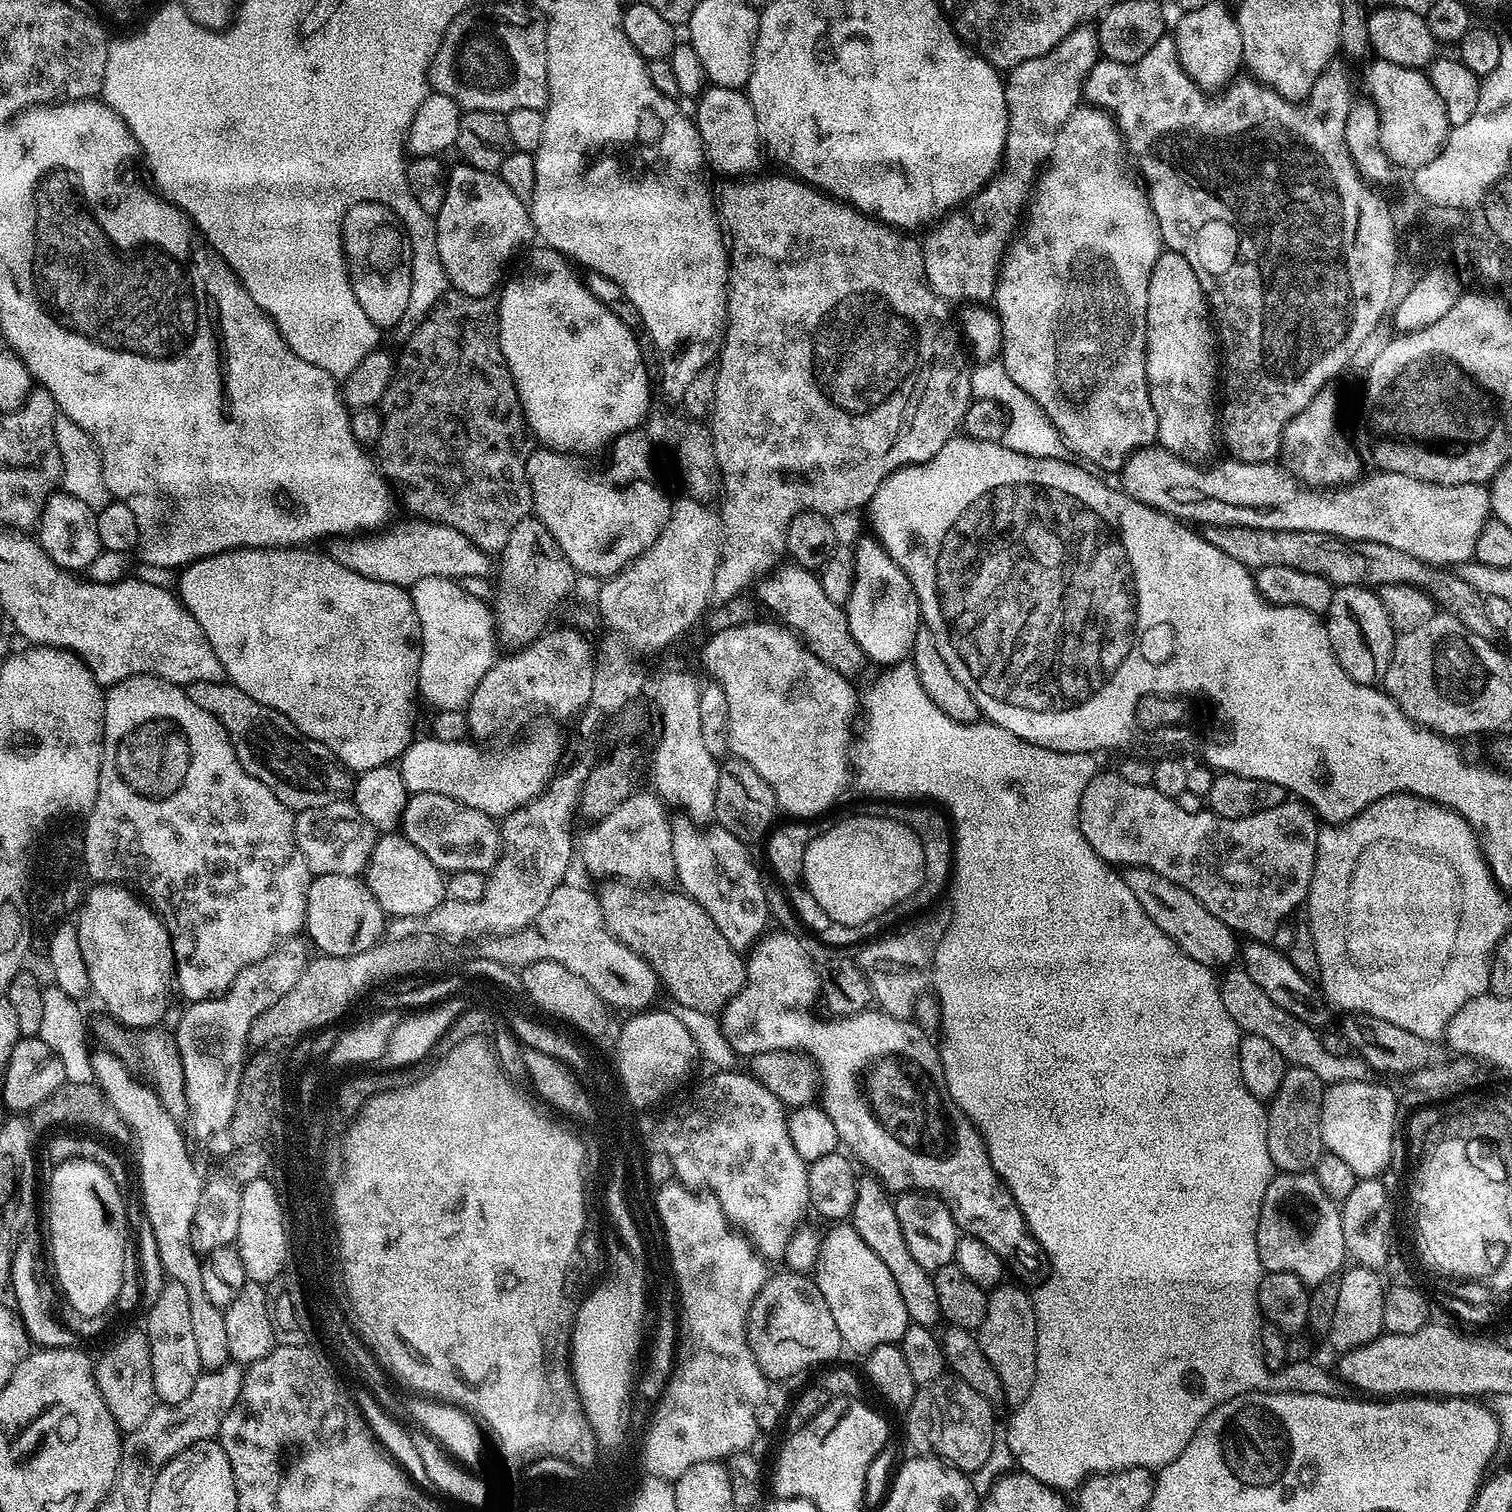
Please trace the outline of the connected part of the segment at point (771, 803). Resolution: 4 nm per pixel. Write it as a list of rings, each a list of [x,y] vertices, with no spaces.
[[[728,758],[720,764],[718,774],[718,790],[714,794],[714,820],[719,827],[726,829],[734,838],[738,838],[742,843],[752,846],[755,840],[763,841],[773,827],[778,805],[774,790],[750,766],[750,762]]]

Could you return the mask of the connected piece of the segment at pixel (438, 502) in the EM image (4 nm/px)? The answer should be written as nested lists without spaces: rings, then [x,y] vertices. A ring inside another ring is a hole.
[[[455,290],[445,292],[442,299],[428,311],[428,317],[407,337],[404,349],[400,352],[400,360],[395,361],[395,375],[389,382],[388,389],[378,403],[378,411],[383,417],[379,443],[375,445],[374,456],[378,461],[380,475],[385,481],[394,483],[400,487],[404,500],[413,517],[421,520],[430,520],[433,524],[445,524],[458,534],[464,534],[474,547],[481,548],[486,553],[498,554],[506,546],[510,538],[510,530],[518,526],[530,515],[532,511],[532,491],[528,481],[528,453],[530,451],[530,432],[526,427],[524,411],[520,405],[520,399],[516,393],[516,383],[512,381],[512,375],[508,369],[508,363],[504,361],[504,355],[500,349],[500,325],[502,323],[502,304],[495,295],[471,296]]]

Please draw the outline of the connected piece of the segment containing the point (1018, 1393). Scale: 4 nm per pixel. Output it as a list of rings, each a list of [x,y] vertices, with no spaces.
[[[1004,1282],[988,1292],[986,1318],[980,1323],[978,1339],[982,1354],[990,1358],[990,1366],[994,1366],[1002,1382],[1004,1400],[1019,1406],[1036,1381],[1036,1315],[1032,1296],[1024,1293],[1027,1291],[1023,1287],[1012,1284]]]

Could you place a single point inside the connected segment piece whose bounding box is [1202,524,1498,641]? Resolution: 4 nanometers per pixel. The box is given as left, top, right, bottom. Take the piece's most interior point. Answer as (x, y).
(1362, 563)

